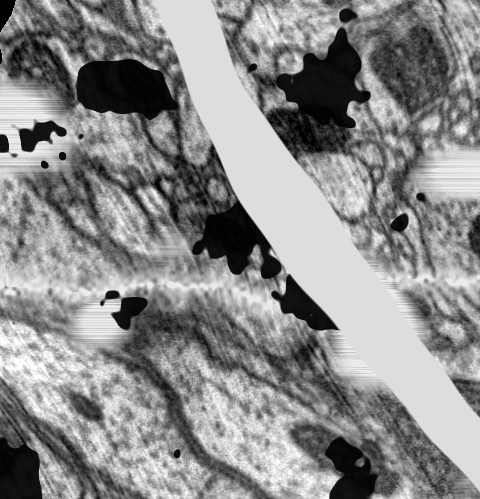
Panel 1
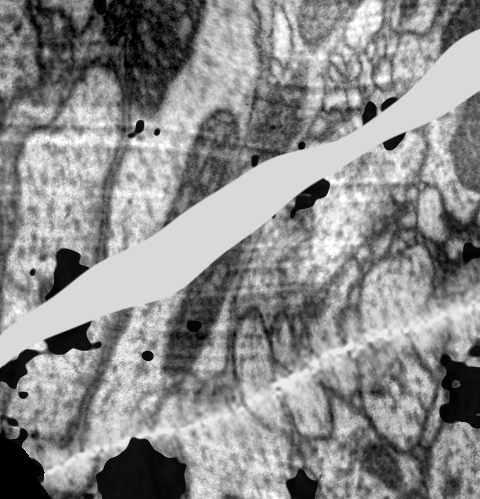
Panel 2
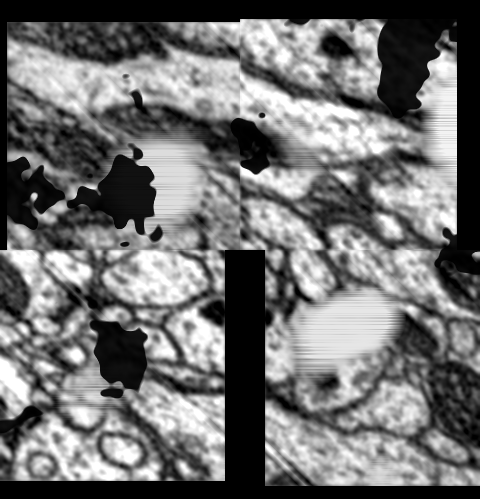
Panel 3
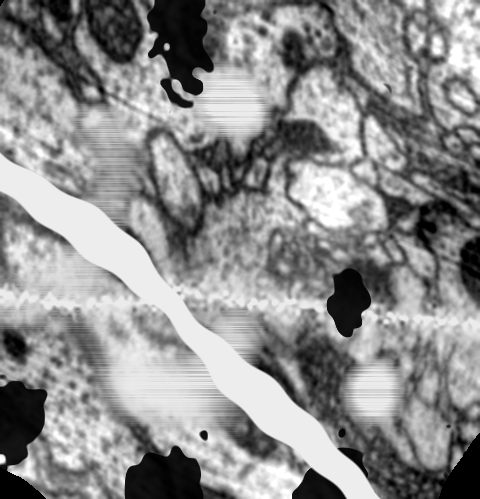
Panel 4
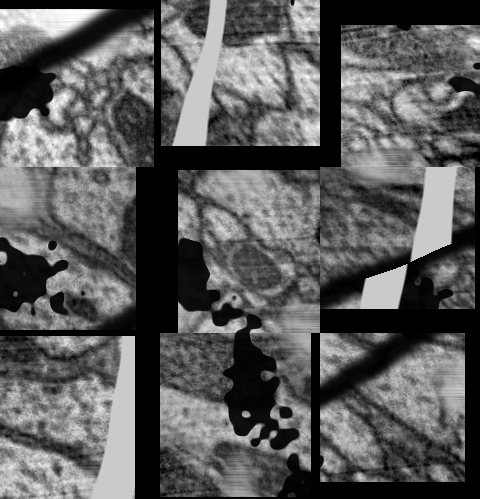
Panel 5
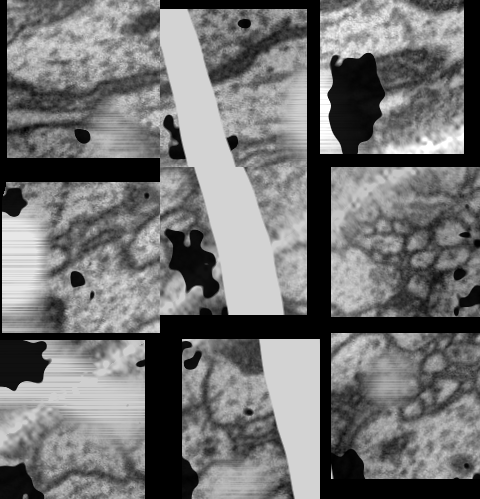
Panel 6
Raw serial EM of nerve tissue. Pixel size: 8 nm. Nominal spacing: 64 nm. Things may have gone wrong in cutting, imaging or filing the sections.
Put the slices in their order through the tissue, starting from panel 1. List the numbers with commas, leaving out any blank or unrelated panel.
1, 5, 6, 4, 3, 2

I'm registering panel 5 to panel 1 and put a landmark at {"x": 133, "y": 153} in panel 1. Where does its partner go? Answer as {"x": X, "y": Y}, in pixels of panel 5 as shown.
{"x": 252, "y": 202}

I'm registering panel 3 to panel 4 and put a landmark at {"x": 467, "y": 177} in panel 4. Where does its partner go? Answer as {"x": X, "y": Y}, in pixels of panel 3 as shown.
{"x": 69, "y": 366}

